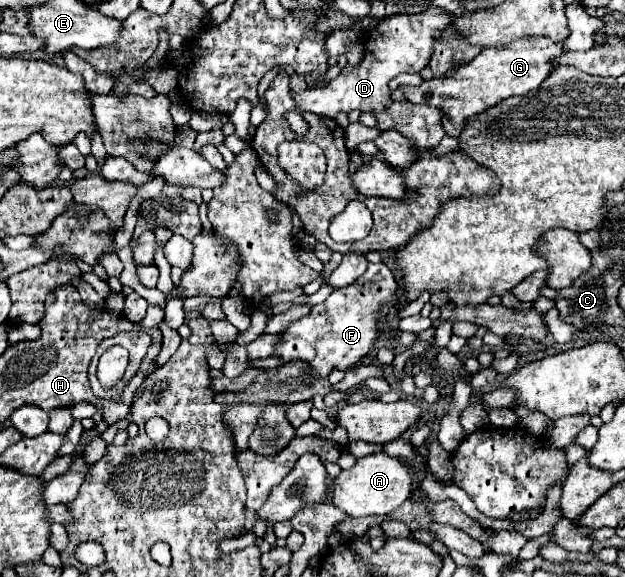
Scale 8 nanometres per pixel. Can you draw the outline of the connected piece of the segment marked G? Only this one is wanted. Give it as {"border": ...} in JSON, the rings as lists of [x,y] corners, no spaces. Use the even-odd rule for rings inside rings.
{"border":[[[546,37],[522,39],[518,43],[508,43],[506,47],[484,47],[480,55],[476,55],[470,63],[458,65],[450,73],[422,81],[422,85],[418,87],[402,85],[400,89],[410,103],[428,103],[440,109],[444,113],[446,135],[458,137],[468,117],[482,113],[484,109],[492,107],[494,103],[500,103],[502,99],[526,95],[528,91],[536,89],[554,69],[550,59],[562,53],[562,45]]]}

